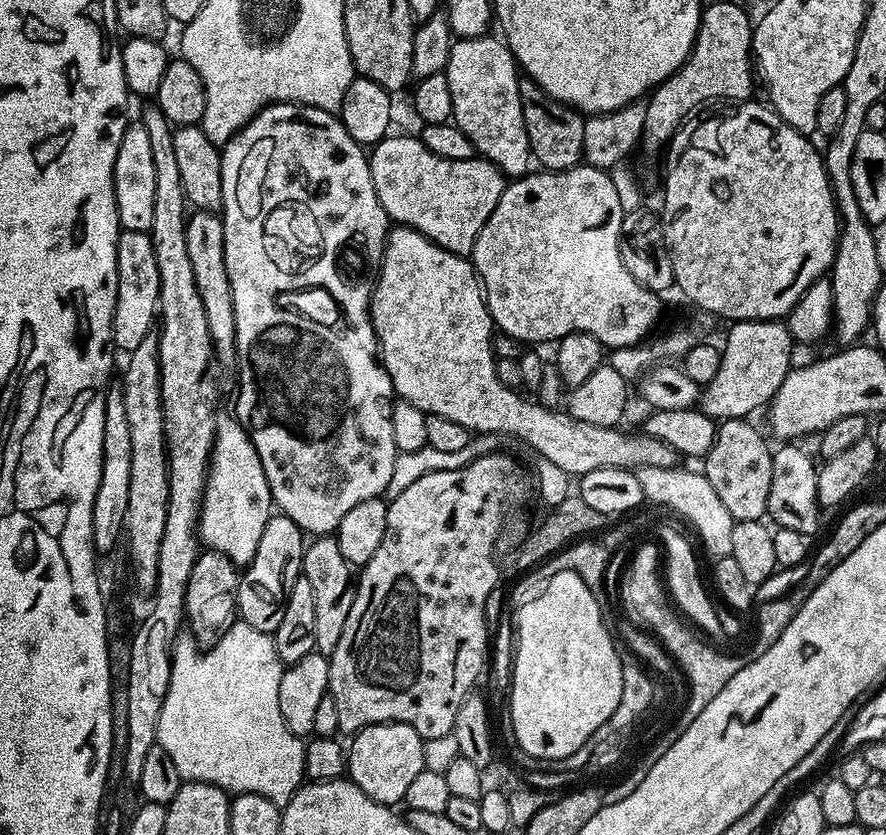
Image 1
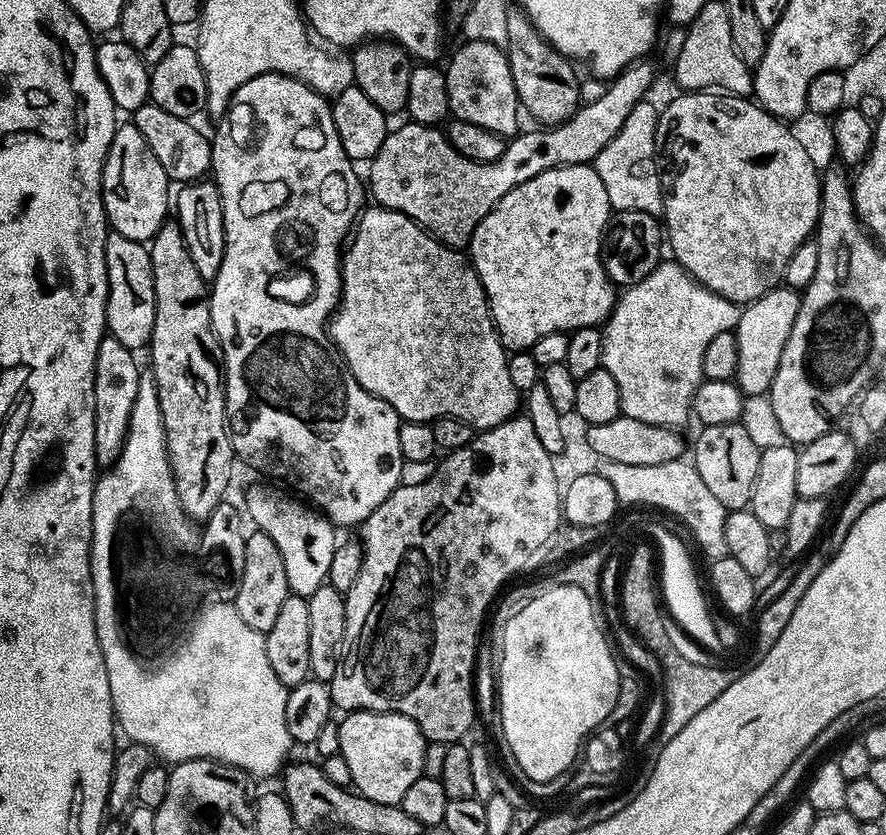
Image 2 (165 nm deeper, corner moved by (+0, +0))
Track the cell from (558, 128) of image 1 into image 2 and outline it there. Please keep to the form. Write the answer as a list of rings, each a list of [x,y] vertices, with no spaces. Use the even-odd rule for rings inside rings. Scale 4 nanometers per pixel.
[[[512,6],[506,18],[506,46],[504,52],[510,62],[510,74],[514,74],[514,90],[520,99],[520,107],[536,119],[540,126],[566,122],[580,109],[580,84],[576,81],[573,61],[562,55],[534,26],[524,9]]]

